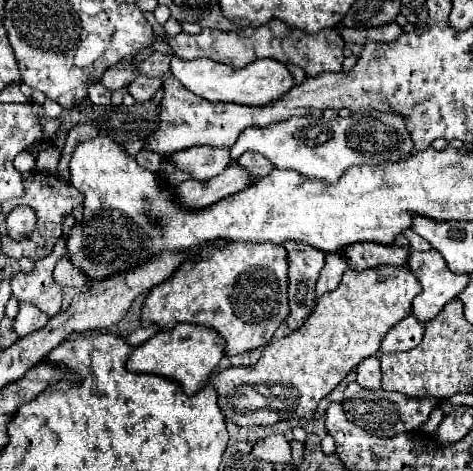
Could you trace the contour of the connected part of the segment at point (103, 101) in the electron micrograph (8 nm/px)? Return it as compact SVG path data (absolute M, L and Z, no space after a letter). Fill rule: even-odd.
M95 83L89 87L89 99L95 103L95 105L109 105L111 103L111 91L101 85L101 83Z

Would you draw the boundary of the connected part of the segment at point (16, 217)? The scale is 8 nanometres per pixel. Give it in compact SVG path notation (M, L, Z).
M19 205L15 207L6 219L7 233L11 239L23 239L35 231L35 211L29 211L29 207Z

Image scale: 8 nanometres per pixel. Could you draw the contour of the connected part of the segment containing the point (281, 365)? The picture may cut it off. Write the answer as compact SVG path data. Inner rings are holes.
M407 265L371 267L371 271L347 269L339 287L317 299L317 307L301 329L267 345L253 367L231 367L209 379L219 393L223 415L241 427L313 415L319 401L355 365L379 351L387 331L411 313L411 301L419 291L419 281Z

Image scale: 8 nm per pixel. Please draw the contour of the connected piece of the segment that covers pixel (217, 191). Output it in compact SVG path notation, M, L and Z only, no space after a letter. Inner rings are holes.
M231 163L231 167L227 167L227 171L205 179L205 181L185 181L179 187L175 187L175 195L187 205L187 207L207 207L223 197L229 197L233 193L243 191L245 187L249 187L251 181L257 181L257 177L253 173L249 173L245 167Z

